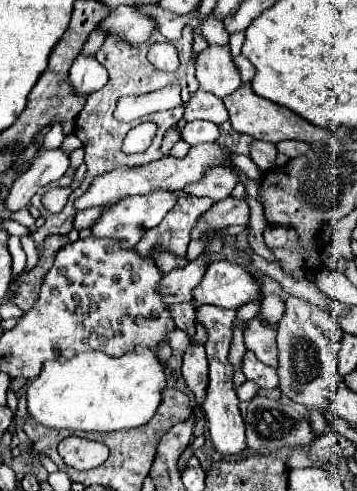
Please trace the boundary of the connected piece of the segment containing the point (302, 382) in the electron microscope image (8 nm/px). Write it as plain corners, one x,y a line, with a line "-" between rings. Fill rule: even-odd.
289,295
285,301
285,315
281,317
277,325
277,345
279,345
279,389
289,399
305,405
311,409
325,411
331,405
333,391
341,381
341,375
337,371
337,353
339,353
339,341
341,341
341,327
337,319
299,297

